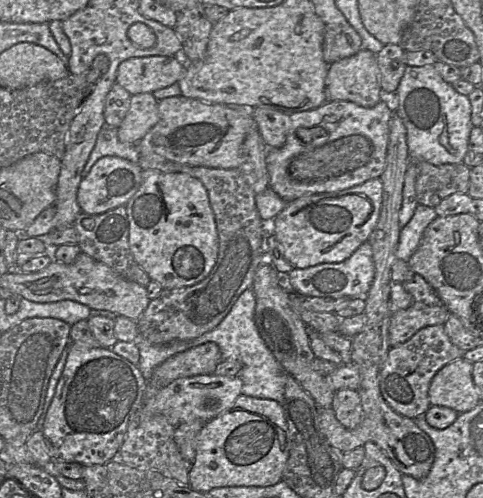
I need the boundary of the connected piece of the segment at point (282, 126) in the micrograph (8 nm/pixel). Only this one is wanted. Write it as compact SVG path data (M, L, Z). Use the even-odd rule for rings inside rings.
M269 107L251 109L254 126L261 134L268 148L280 148L284 145L290 130L290 115Z

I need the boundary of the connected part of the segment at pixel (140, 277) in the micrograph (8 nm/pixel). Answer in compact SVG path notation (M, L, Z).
M125 205L118 206L102 214L82 212L73 224L79 234L78 246L81 252L106 264L123 278L147 288L151 279L135 261L129 245L129 221Z

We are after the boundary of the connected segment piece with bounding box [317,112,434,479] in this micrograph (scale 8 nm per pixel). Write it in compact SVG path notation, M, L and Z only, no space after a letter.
M398 115L390 119L390 131L385 160L385 168L379 179L382 182L382 205L377 224L371 232L368 242L372 249L375 267L373 282L365 295L365 325L352 341L352 362L360 372L360 385L357 389L362 406L362 419L354 429L346 429L337 420L332 408L317 406L321 432L329 444L342 453L363 446L366 442L375 443L392 461L402 474L415 479L424 478L434 461L434 444L411 418L396 413L384 400L380 391L381 371L387 359L388 329L392 315L408 308L412 296L403 288L403 281L408 272L408 263L397 258L399 242L399 212L402 205L404 176L409 165L409 153L406 142L406 128Z

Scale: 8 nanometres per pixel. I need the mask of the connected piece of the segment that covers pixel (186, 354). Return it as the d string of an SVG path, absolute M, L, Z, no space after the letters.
M207 342L175 354L153 370L151 378L146 381L143 403L174 380L213 375L221 361L220 349L214 342Z

